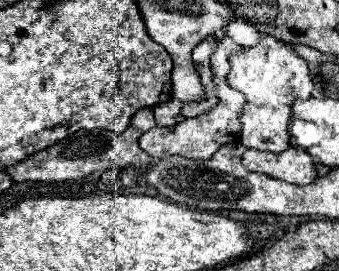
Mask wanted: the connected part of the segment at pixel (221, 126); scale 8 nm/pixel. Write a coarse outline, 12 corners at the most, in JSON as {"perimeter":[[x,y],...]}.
{"perimeter":[[218,41],[212,55],[220,105],[206,115],[154,127],[140,147],[154,159],[210,159],[240,141],[244,97],[226,81],[228,55]]}

